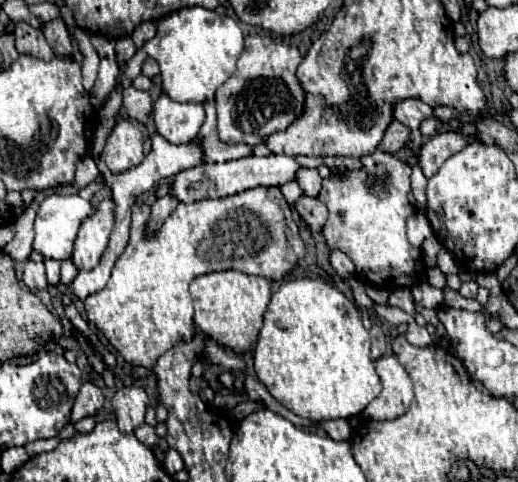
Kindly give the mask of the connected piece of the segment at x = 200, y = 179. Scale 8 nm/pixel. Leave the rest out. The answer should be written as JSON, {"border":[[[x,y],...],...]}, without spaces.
{"border":[[[271,154],[267,158],[247,156],[247,158],[223,162],[223,164],[199,164],[195,168],[183,170],[173,176],[171,194],[181,202],[225,198],[225,196],[233,196],[235,192],[243,192],[257,186],[283,186],[295,180],[299,170],[301,170],[301,164],[295,160],[295,156],[287,156],[287,154]]]}

